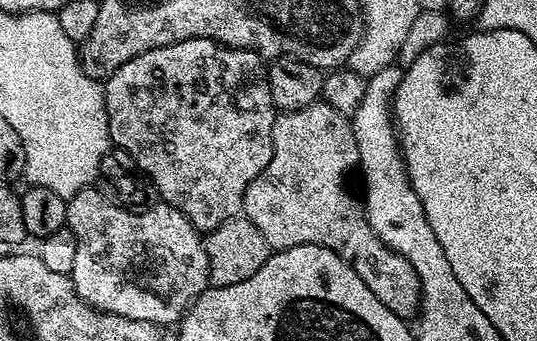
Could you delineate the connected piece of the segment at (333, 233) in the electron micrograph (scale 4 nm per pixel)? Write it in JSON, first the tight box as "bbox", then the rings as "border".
{"bbox":[242,101,423,321],"border":[[[316,101],[296,111],[285,111],[276,114],[273,125],[273,157],[265,169],[245,189],[245,201],[242,214],[265,237],[272,252],[284,251],[297,245],[317,245],[337,253],[346,263],[351,265],[353,273],[369,285],[369,290],[385,309],[389,309],[397,317],[408,321],[414,320],[421,310],[423,294],[421,281],[417,277],[417,269],[401,257],[393,249],[389,249],[373,233],[367,220],[364,204],[347,188],[347,178],[359,166],[357,153],[357,137],[351,127],[351,119],[324,101]]]}

